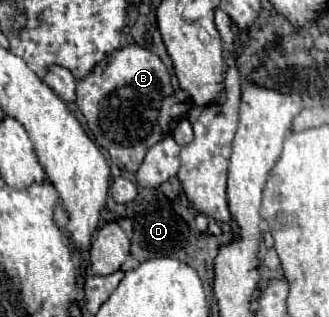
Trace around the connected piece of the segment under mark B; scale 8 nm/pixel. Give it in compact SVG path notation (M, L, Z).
M128 45L124 49L118 49L112 55L108 55L100 65L96 65L94 71L76 85L76 97L78 97L76 103L82 115L86 117L88 129L92 131L96 143L108 151L114 165L132 173L138 171L146 151L158 141L162 141L166 135L170 135L174 119L182 117L188 111L184 103L176 101L170 85L170 73L160 61L160 57L138 45Z

